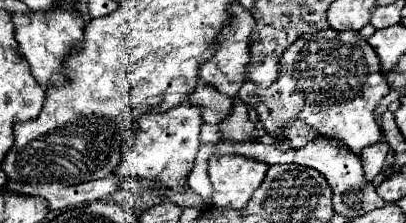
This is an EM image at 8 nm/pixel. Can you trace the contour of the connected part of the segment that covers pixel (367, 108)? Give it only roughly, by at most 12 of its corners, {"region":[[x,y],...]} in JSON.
{"region":[[359,31],[307,33],[239,97],[285,141],[301,119],[351,153],[385,141],[387,93]]}

